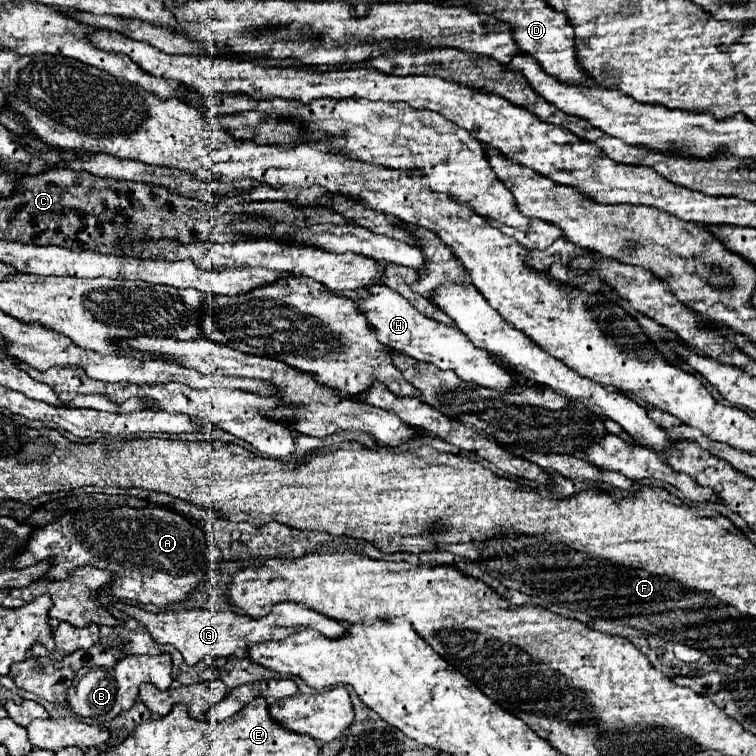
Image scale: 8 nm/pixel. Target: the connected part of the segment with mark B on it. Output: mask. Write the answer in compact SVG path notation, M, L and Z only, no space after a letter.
M168 653L160 655L128 655L120 659L112 669L92 667L88 669L80 681L76 677L74 687L68 689L68 703L72 711L82 717L94 717L98 721L110 721L120 711L130 709L136 703L138 689L142 683L152 683L160 691L166 691L172 683L172 659Z

